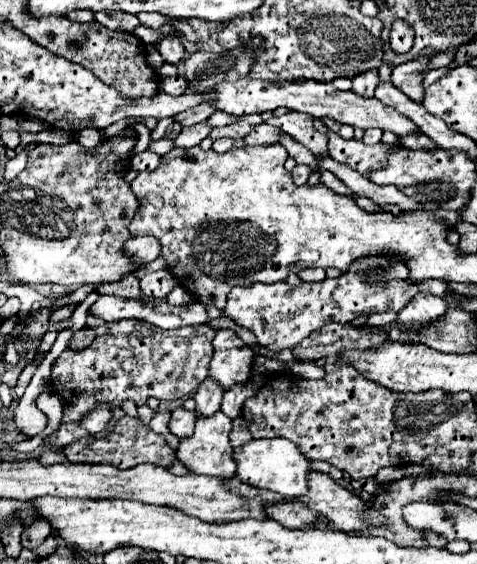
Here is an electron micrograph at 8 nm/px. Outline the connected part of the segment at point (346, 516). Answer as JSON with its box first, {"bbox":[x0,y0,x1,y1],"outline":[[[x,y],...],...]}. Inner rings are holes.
{"bbox":[264,471,380,531],"outline":[[[318,471],[308,473],[306,495],[300,495],[300,499],[292,499],[292,501],[284,501],[284,503],[264,503],[264,507],[266,507],[266,515],[270,519],[276,519],[278,523],[282,523],[288,529],[300,529],[300,531],[314,529],[314,521],[318,517],[330,519],[334,523],[336,531],[362,531],[370,523],[380,525],[380,513],[376,509],[366,507],[366,503],[356,493],[344,489],[330,475],[318,473]]]}

